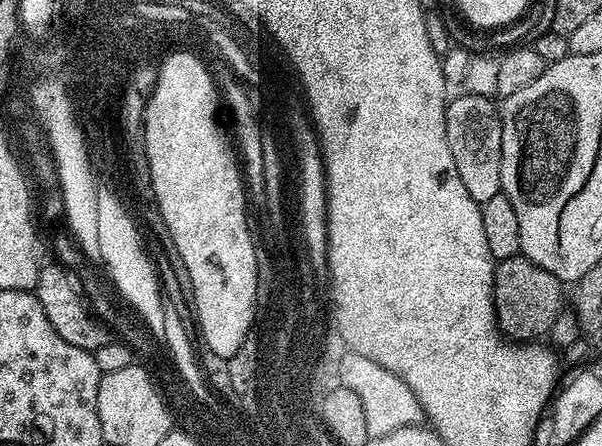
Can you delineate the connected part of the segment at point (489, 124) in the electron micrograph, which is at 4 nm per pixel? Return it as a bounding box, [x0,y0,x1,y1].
[445,92,503,204]

